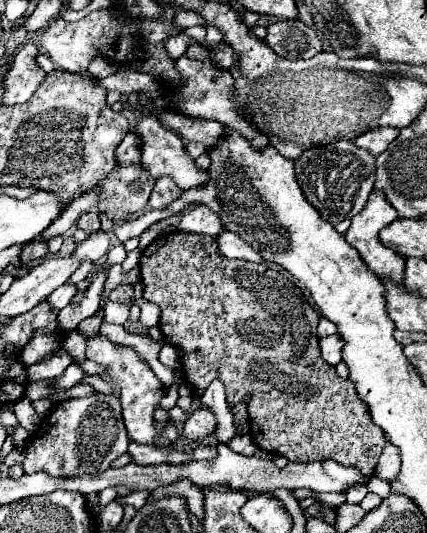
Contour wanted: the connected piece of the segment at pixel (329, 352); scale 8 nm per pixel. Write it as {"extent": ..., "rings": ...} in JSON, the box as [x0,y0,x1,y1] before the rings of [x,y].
{"extent":[320,334,344,366],"rings":[[[338,334],[320,338],[320,346],[322,346],[322,358],[330,366],[336,366],[338,362],[342,362],[342,346],[344,346],[344,342],[342,342],[342,338]]]}

